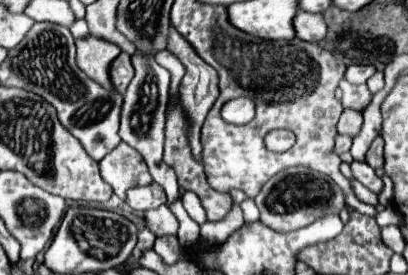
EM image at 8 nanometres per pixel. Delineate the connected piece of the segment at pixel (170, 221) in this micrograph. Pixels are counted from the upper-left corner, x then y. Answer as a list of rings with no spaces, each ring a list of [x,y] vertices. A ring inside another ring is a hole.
[[[160,206],[158,210],[146,212],[144,224],[146,224],[146,228],[152,230],[156,236],[176,234],[176,230],[178,230],[178,220],[174,218],[174,214],[172,214],[166,206]]]

